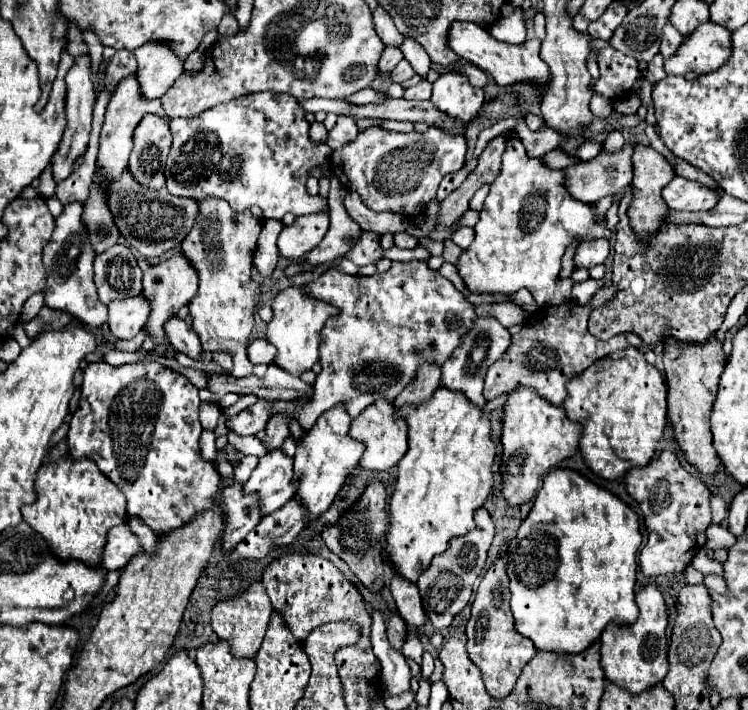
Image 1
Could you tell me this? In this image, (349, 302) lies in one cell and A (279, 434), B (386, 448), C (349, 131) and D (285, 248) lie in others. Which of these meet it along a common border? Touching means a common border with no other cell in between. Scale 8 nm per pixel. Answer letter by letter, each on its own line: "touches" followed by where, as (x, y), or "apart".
A: touches (283, 414)
B: touches (371, 404)
C: apart
D: apart

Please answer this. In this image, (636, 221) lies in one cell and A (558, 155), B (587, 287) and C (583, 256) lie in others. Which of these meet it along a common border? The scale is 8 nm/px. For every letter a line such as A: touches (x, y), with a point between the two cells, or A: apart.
A: apart
B: apart
C: apart

